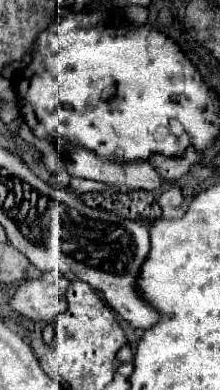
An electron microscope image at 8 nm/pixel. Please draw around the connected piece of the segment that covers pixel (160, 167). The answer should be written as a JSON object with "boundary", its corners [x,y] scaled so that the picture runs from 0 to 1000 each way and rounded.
{"boundary":[[[859,377],[841,387],[841,397],[823,403],[750,403],[750,397],[695,397],[686,423],[695,433],[741,454],[741,459],[814,459],[832,449],[859,444],[859,433],[877,423],[895,423],[923,408],[923,397],[905,387],[886,387],[877,377]]]}

